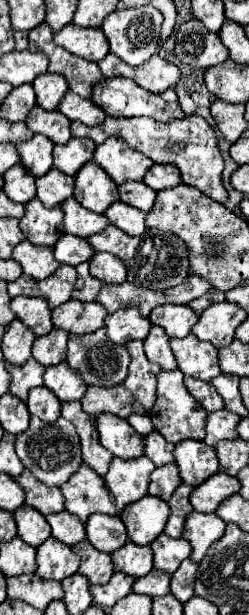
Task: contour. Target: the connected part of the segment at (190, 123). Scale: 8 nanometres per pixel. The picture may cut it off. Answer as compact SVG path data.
M186 116L182 120L172 120L172 122L156 122L152 118L106 118L104 124L98 126L86 126L80 122L70 124L72 136L88 136L96 144L102 144L106 138L116 136L128 142L130 148L142 152L156 164L172 164L180 170L182 182L192 184L200 188L208 198L224 204L228 200L226 188L222 186L222 170L224 170L224 160L218 150L218 140L216 132L210 128L210 124L200 118L200 116Z

